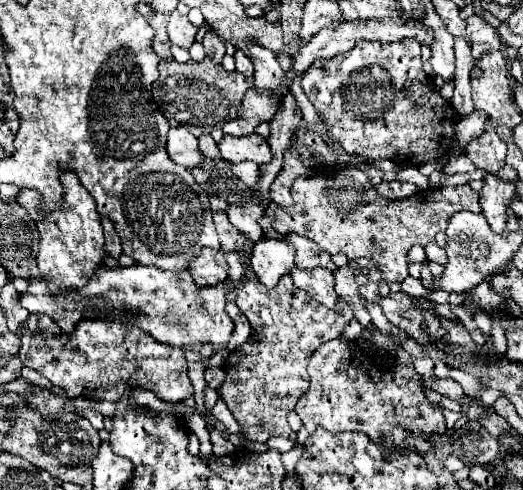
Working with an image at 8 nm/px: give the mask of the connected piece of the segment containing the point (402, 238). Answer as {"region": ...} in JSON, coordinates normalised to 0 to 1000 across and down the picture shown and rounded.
{"region":[[[648,345],[637,357],[606,357],[595,365],[572,361],[560,373],[556,398],[556,422],[533,422],[526,414],[514,418],[495,447],[503,471],[526,467],[537,480],[553,471],[587,480],[625,516],[660,516],[671,533],[706,524],[721,537],[740,578],[767,578],[778,565],[778,512],[790,500],[813,504],[824,496],[839,471],[855,467],[862,439],[874,431],[920,431],[916,394],[908,394],[897,378],[813,386],[778,406],[736,410],[686,345]]]}

